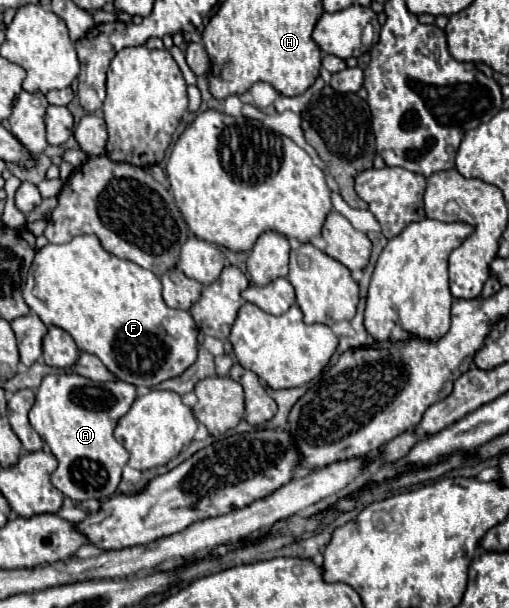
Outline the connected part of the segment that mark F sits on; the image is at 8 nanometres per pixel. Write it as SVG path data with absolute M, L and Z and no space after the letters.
M76 236L68 244L46 244L40 248L30 266L22 296L44 324L66 330L82 352L98 356L112 374L138 388L150 388L180 376L196 360L198 330L190 312L168 308L162 300L162 284L158 276L130 260L106 252L96 236Z

